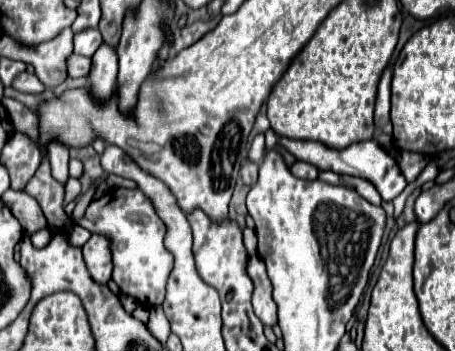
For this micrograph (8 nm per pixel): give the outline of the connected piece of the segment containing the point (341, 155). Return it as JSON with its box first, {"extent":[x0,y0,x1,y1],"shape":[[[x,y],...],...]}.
{"extent":[279,137,407,201],"shape":[[[279,137],[279,145],[283,145],[297,161],[317,165],[321,171],[329,169],[339,175],[353,175],[353,177],[371,181],[375,185],[375,189],[379,191],[379,195],[383,197],[383,201],[393,201],[407,185],[397,161],[373,139],[369,139],[365,143],[353,143],[353,147],[345,147],[345,151],[333,151],[331,147],[325,147],[319,141],[301,141],[301,139],[289,139],[289,137]]]}

